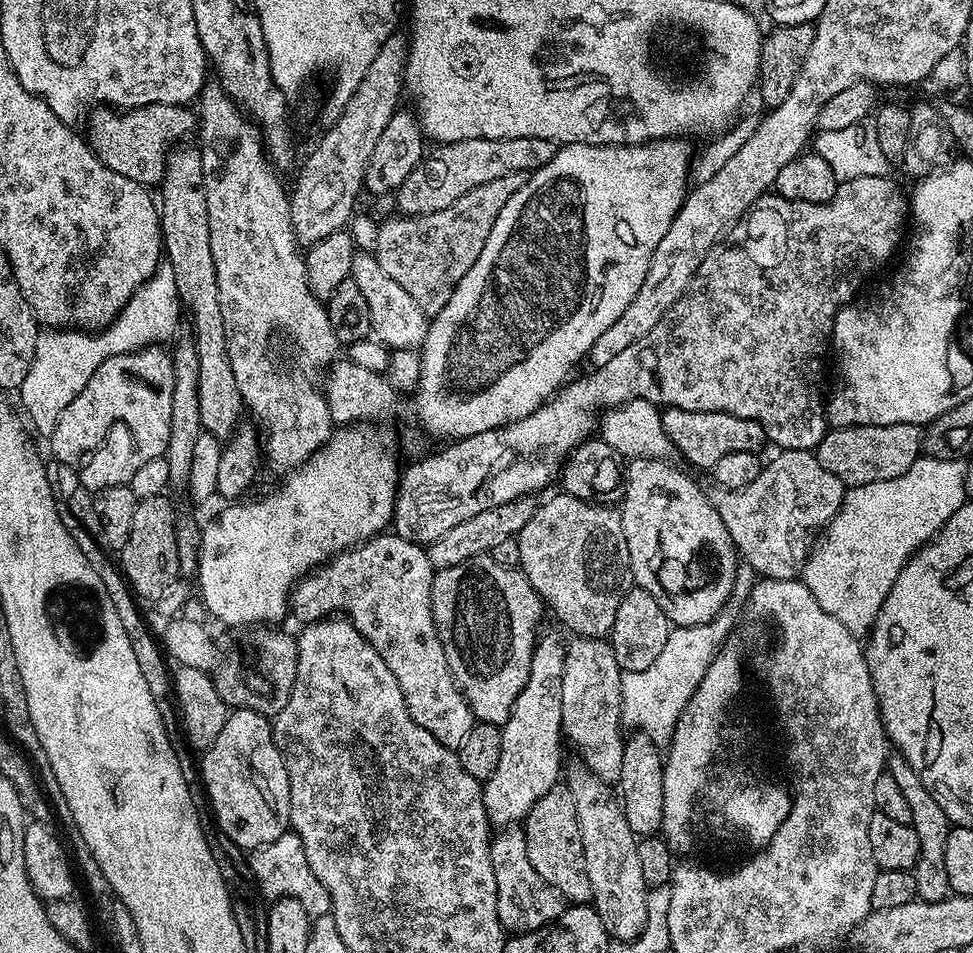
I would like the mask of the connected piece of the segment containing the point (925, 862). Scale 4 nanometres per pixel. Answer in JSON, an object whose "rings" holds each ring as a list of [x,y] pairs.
{"rings":[[[892,754],[887,757],[886,770],[898,782],[902,794],[906,797],[906,802],[910,805],[910,818],[912,819],[912,829],[918,834],[918,862],[916,867],[911,869],[914,878],[914,886],[919,899],[930,902],[947,900],[952,887],[950,886],[950,877],[946,874],[946,838],[950,831],[950,825],[946,818],[946,810],[938,806],[934,794],[922,786],[922,778],[906,762],[906,758],[899,754]]]}

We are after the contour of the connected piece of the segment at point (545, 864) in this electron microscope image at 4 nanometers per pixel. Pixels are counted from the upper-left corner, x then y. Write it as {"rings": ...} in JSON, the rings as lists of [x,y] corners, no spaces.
{"rings":[[[557,786],[546,790],[542,798],[534,802],[522,821],[524,839],[522,851],[530,858],[530,866],[542,874],[542,878],[554,890],[564,895],[572,904],[588,904],[592,898],[590,878],[586,878],[586,858],[582,850],[582,834],[578,826],[578,814],[574,806],[574,796],[567,786]]]}

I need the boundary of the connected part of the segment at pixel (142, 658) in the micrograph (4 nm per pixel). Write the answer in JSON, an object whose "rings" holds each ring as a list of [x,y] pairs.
{"rings":[[[82,522],[72,532],[80,532],[78,550],[82,550],[82,554],[88,552],[86,562],[90,562],[90,566],[96,564],[94,571],[98,574],[98,578],[102,578],[102,586],[108,584],[106,594],[112,592],[110,602],[116,600],[114,610],[118,610],[118,619],[122,621],[122,626],[126,626],[126,634],[130,634],[130,646],[134,646],[134,655],[138,658],[138,666],[142,669],[142,674],[146,678],[146,686],[150,686],[150,694],[154,694],[154,702],[158,702],[158,714],[162,714],[162,722],[166,726],[166,730],[171,734],[172,744],[177,750],[183,749],[186,741],[184,739],[184,733],[181,731],[178,709],[174,703],[174,680],[170,675],[170,668],[168,672],[169,661],[166,659],[157,637],[155,640],[152,637],[151,630],[144,625],[144,620],[140,617],[139,610],[136,609],[136,604],[138,605],[137,597],[134,595],[128,581],[124,579],[119,567],[108,568],[108,564],[104,564],[104,557],[109,553],[106,551],[103,556],[100,556],[100,553],[105,549],[103,547],[92,548],[92,542],[97,537],[90,531],[89,525]]]}

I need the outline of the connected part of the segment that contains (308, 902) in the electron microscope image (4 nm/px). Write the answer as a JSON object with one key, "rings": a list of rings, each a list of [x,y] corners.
{"rings":[[[291,830],[283,832],[274,842],[253,849],[249,855],[249,863],[251,877],[256,880],[267,901],[294,897],[300,901],[310,918],[331,913],[332,899],[329,892],[318,882],[318,878],[315,878],[314,872],[310,869],[302,848],[302,840],[298,838],[296,832]]]}

